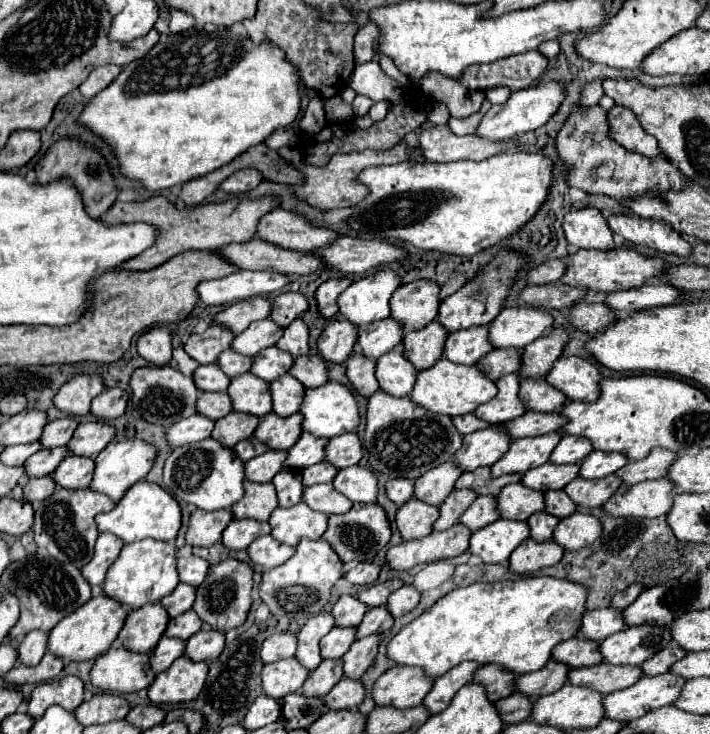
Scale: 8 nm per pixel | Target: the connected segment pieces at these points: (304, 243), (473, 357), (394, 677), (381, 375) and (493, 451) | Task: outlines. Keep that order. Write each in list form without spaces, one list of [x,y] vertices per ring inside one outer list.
[[[276,208],[260,218],[254,238],[260,238],[286,250],[312,252],[314,248],[328,244],[332,238],[340,238],[340,234],[328,228],[312,226],[310,222],[306,222],[306,218],[296,212]]]
[[[474,326],[452,332],[446,340],[444,358],[456,364],[476,364],[494,346],[488,340],[488,326]]]
[[[394,666],[376,680],[372,696],[378,706],[410,708],[422,704],[432,684],[434,680],[430,680],[422,668]]]
[[[402,346],[382,354],[376,360],[376,378],[380,382],[380,388],[390,392],[392,396],[410,394],[414,388],[414,382],[416,382],[416,374],[418,374],[418,370],[404,356]]]
[[[500,424],[488,426],[484,430],[476,430],[464,436],[462,450],[458,452],[454,462],[460,464],[464,472],[468,470],[472,472],[474,468],[480,468],[480,466],[492,466],[508,452],[510,442],[512,442],[510,436],[506,436]]]

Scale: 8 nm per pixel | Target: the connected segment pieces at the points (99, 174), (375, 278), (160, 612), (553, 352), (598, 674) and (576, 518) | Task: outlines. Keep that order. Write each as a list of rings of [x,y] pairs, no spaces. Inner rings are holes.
[[[76,140],[56,142],[52,146],[52,150],[44,156],[42,168],[34,168],[34,170],[36,170],[36,184],[42,184],[42,186],[56,182],[58,178],[70,178],[82,196],[88,216],[94,220],[98,220],[114,204],[114,200],[118,196],[116,186],[114,186],[114,178],[106,166],[106,160],[96,150],[84,146],[82,142],[76,142]]]
[[[386,268],[352,282],[338,298],[340,316],[356,326],[390,316],[390,296],[400,286],[400,276]]]
[[[146,604],[142,608],[136,608],[124,622],[124,628],[120,630],[120,640],[126,648],[132,652],[150,652],[158,640],[162,638],[170,616],[166,614],[164,606],[158,604]]]
[[[554,328],[554,330],[550,330],[548,336],[542,336],[542,338],[534,340],[532,344],[528,344],[524,348],[520,374],[522,376],[548,374],[552,370],[554,360],[558,360],[562,356],[562,350],[568,344],[568,340],[570,340],[570,336],[568,336],[566,328]]]
[[[598,664],[588,668],[574,668],[570,672],[570,684],[588,686],[602,694],[610,694],[614,690],[624,690],[642,678],[640,666],[614,666],[614,664]]]
[[[572,514],[562,518],[554,530],[554,540],[566,550],[580,550],[590,546],[602,534],[602,522],[592,514]]]

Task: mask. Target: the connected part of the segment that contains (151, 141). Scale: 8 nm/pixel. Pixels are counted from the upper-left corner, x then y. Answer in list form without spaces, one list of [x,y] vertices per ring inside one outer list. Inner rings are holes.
[[[206,26],[202,30],[190,28],[180,34],[164,36],[164,44],[158,42],[144,58],[138,58],[132,64],[128,64],[126,68],[122,68],[122,72],[116,76],[116,82],[112,82],[102,92],[98,92],[94,98],[90,98],[90,102],[82,108],[82,112],[78,116],[78,124],[86,126],[92,134],[102,138],[110,146],[110,150],[114,152],[114,156],[120,162],[120,174],[124,178],[140,182],[140,186],[148,192],[158,192],[158,190],[164,190],[164,188],[170,188],[170,186],[176,186],[176,184],[182,184],[182,182],[188,182],[188,180],[208,174],[208,172],[220,168],[222,164],[228,164],[230,160],[234,160],[234,156],[240,156],[242,152],[246,152],[246,148],[252,148],[252,146],[264,142],[266,136],[270,136],[270,132],[290,126],[296,120],[298,110],[300,110],[298,82],[300,80],[296,76],[296,68],[284,58],[284,52],[280,48],[274,48],[274,44],[258,44],[256,46],[252,40],[234,36],[226,28],[214,28],[214,26]]]

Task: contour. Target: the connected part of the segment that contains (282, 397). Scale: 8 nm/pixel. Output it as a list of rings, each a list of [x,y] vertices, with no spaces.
[[[284,374],[278,380],[270,382],[270,392],[274,402],[274,412],[278,416],[292,416],[294,412],[300,410],[306,388],[290,374]]]

